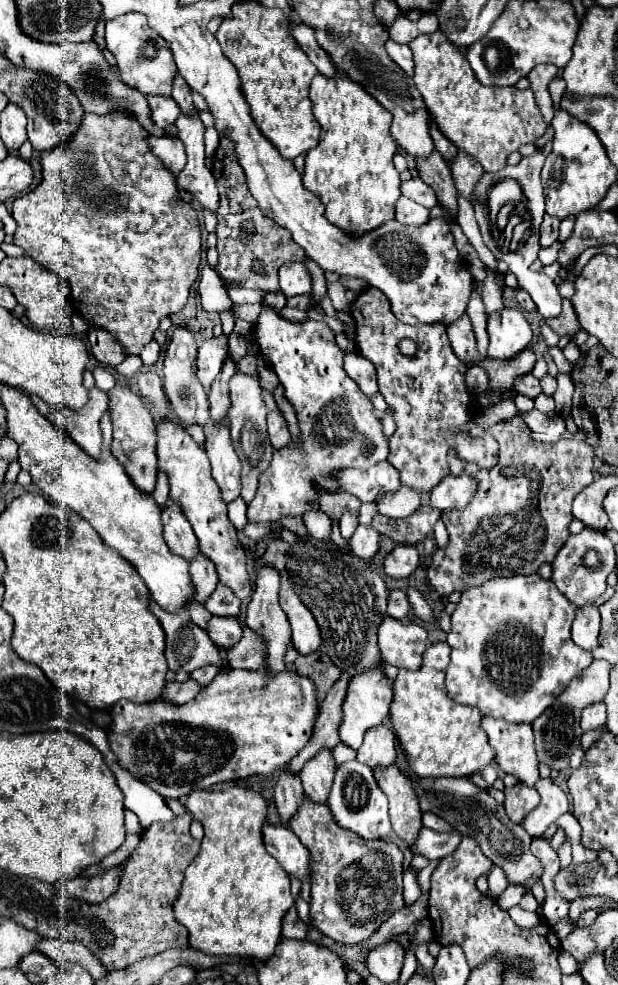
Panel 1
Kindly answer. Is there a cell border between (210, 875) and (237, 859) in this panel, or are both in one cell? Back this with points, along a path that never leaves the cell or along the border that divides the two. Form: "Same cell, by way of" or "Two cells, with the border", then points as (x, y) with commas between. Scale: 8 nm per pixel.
Same cell, by way of (224, 864)

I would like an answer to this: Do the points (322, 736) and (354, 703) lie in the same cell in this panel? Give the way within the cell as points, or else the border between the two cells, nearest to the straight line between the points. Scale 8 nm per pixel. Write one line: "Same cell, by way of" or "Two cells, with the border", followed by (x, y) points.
Two cells, with the border (341, 742), (339, 736), (339, 728), (342, 724), (342, 705), (344, 699), (346, 698), (347, 688), (349, 682), (352, 680), (352, 677)

